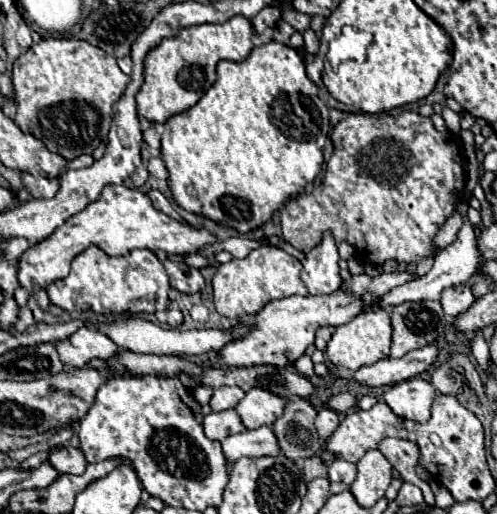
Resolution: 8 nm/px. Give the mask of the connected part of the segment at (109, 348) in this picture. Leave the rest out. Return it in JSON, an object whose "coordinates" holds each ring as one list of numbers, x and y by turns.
{"coordinates":[[80,327,68,339,56,341,54,347,60,355,60,361,74,369,86,365,90,357,112,357,118,351,116,343,110,337,92,327]]}

